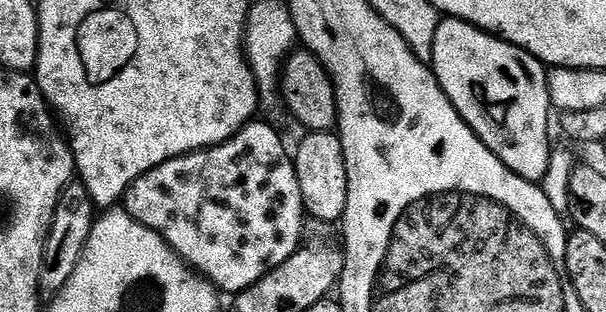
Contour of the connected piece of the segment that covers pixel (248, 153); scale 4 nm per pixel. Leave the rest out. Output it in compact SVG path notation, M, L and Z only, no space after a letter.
M258 122L247 124L236 136L232 136L231 139L223 144L217 144L213 148L204 148L202 152L189 152L186 156L178 156L153 170L149 170L145 174L141 174L141 178L137 178L127 188L125 210L136 222L145 225L149 230L153 230L163 237L170 248L185 263L191 265L199 275L207 277L215 285L216 289L223 294L226 294L226 292L231 292L230 294L244 292L246 288L257 283L262 276L269 274L277 266L281 266L281 262L285 262L293 253L298 252L301 247L299 239L303 236L303 220L305 221L301 186L297 182L292 153L289 148L287 152L282 138L269 125L258 124Z

